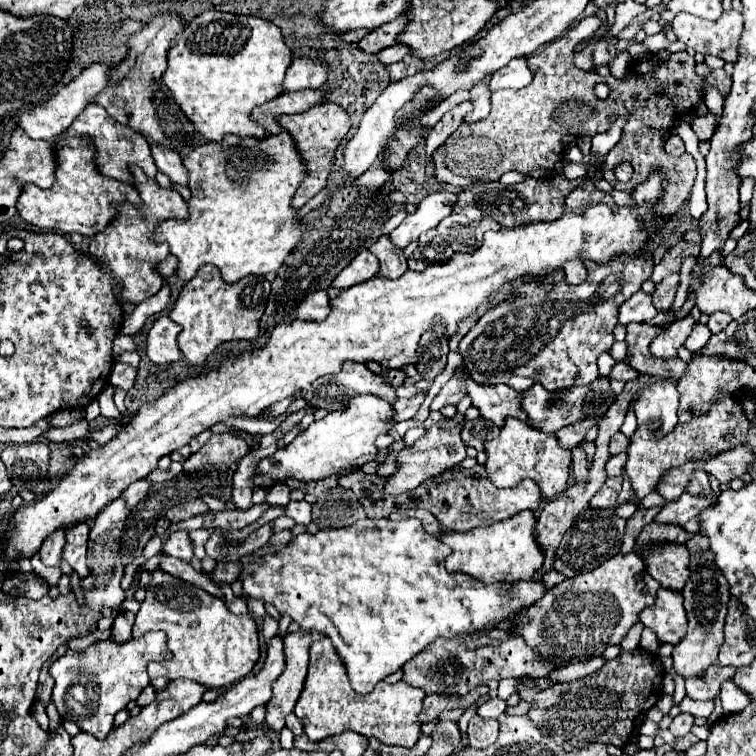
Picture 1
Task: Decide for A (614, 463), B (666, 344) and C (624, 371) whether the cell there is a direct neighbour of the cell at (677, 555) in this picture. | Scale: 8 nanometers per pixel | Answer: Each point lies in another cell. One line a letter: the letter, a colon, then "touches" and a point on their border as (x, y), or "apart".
A: apart
B: apart
C: apart

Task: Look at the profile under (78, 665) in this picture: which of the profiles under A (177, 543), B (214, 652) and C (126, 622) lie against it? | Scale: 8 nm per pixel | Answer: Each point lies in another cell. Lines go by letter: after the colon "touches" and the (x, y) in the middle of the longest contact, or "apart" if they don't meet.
A: apart
B: touches (154, 632)
C: touches (119, 640)

